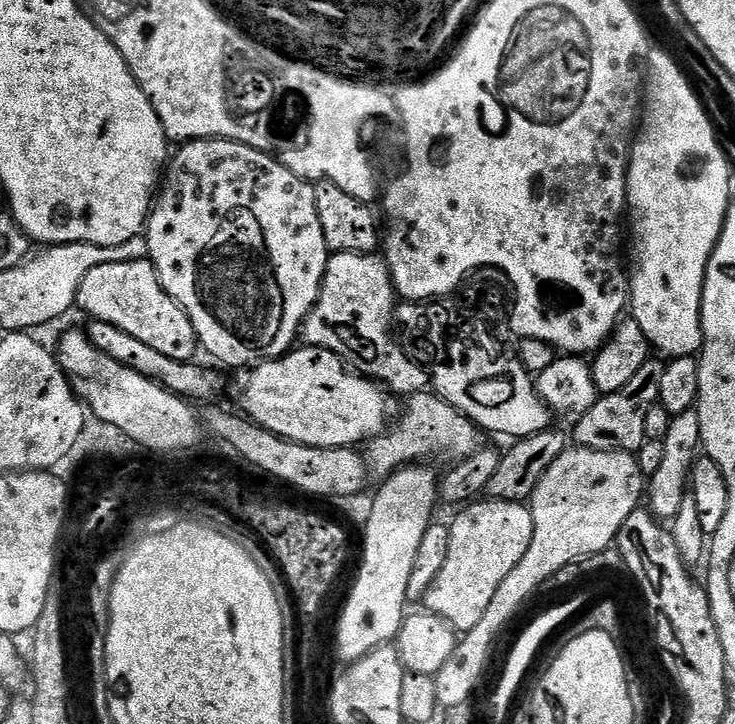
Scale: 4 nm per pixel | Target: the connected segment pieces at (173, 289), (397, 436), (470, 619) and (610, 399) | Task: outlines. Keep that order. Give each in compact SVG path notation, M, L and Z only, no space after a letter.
M190 140L181 148L184 149L177 156L175 153L171 157L162 180L162 191L155 197L152 210L148 214L147 259L156 267L160 284L168 291L170 298L177 300L190 318L199 347L203 351L205 348L217 360L217 365L225 364L231 370L244 370L259 364L261 360L279 360L281 356L292 351L297 343L304 327L304 319L320 297L320 287L328 265L330 253L322 232L322 222L318 222L315 187L309 181L298 178L298 174L286 170L286 166L275 155L267 156L260 152L259 147L251 148L236 140Z
M431 391L419 392L416 396L407 397L406 404L408 409L405 410L404 417L402 412L395 421L396 428L394 424L367 445L366 463L375 475L376 472L380 475L380 478L387 478L393 472L417 462L427 461L424 460L427 456L432 460L448 460L447 462L464 460L481 447L481 429L438 394Z
M480 498L467 506L461 507L456 521L450 524L450 550L446 553L446 562L438 578L434 578L434 586L424 595L422 604L427 611L446 620L457 633L463 634L474 630L478 622L482 622L482 614L486 614L486 606L498 594L498 586L506 582L510 570L522 562L526 550L530 550L530 538L534 538L534 518L532 509L527 503L515 500L494 500Z
M649 358L614 394L606 394L597 399L590 410L586 410L579 417L576 424L575 443L582 448L598 449L603 452L630 452L637 453L644 445L646 434L646 417L650 410L660 402L660 391L662 390L662 374L664 373L665 361L660 358Z

